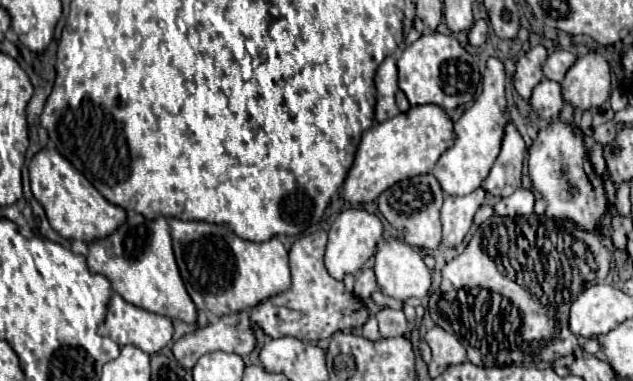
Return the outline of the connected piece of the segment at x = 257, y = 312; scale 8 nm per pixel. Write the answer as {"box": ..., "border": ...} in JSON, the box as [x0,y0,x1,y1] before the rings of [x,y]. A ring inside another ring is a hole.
{"box":[250,230,368,344],"border":[[[318,230],[310,236],[298,238],[290,248],[290,270],[292,286],[290,290],[268,298],[266,302],[252,308],[250,316],[256,328],[264,330],[270,338],[292,336],[304,340],[306,344],[330,338],[338,330],[350,330],[362,326],[368,320],[368,310],[360,298],[344,288],[344,282],[334,280],[324,268],[324,248],[326,230]]]}

